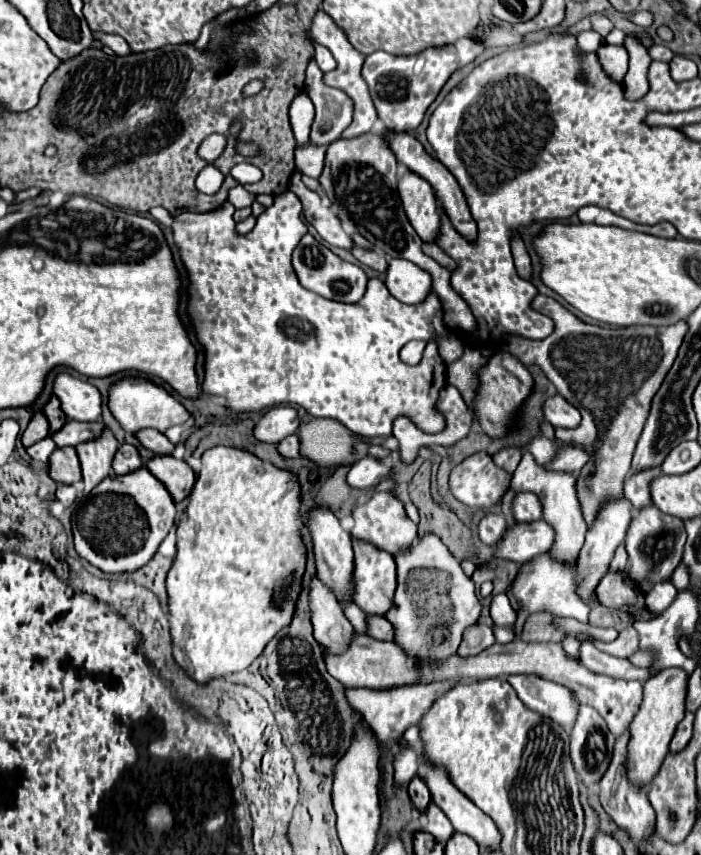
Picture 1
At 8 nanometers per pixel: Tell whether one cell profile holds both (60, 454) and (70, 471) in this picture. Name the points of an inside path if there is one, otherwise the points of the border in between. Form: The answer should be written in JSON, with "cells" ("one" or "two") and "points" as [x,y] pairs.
{"cells":"one","points":[[66,463]]}

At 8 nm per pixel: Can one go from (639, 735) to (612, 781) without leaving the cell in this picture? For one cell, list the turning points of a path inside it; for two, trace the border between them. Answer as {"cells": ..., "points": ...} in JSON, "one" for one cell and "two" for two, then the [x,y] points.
{"cells":"two","points":[[629,732],[630,740],[627,744],[627,757],[625,764],[626,777],[629,779],[629,782],[631,784],[637,785],[639,788],[646,789]]}

